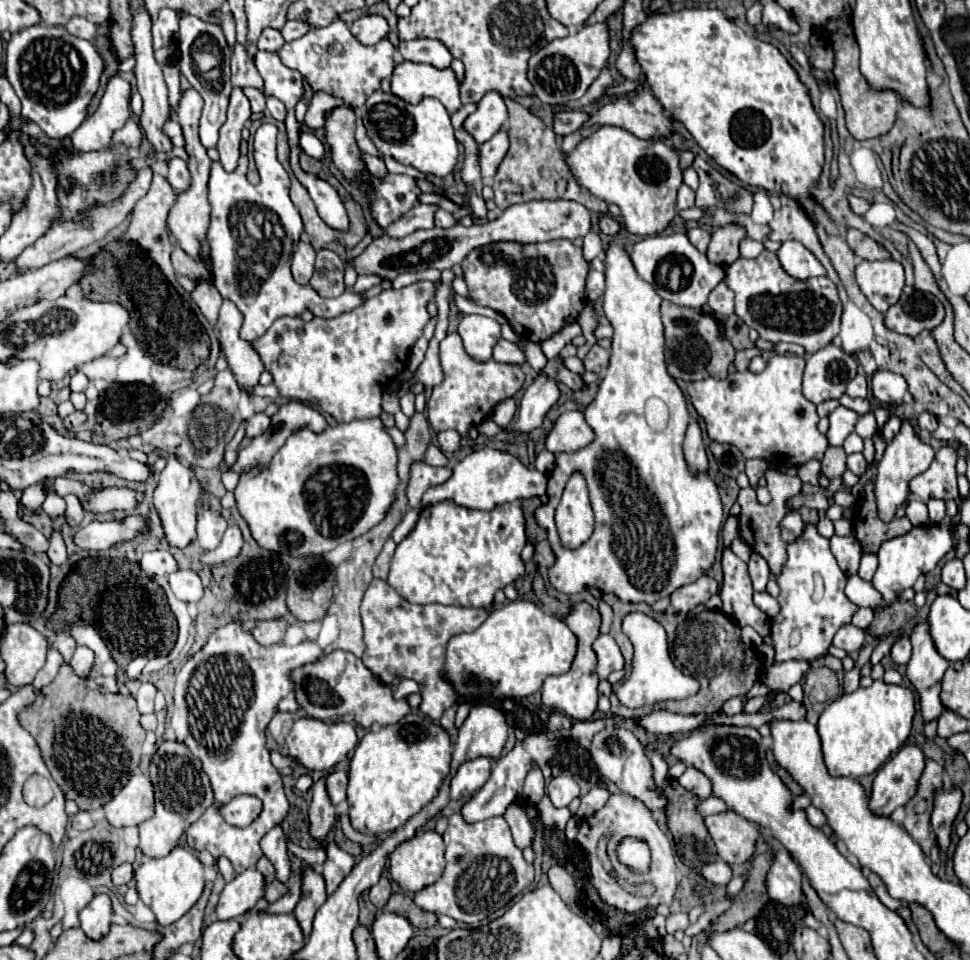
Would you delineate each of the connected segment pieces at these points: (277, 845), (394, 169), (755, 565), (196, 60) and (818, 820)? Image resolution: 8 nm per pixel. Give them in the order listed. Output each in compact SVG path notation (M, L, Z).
M280 826L272 828L264 838L262 838L262 852L264 856L272 862L276 868L276 880L288 882L290 878L290 860L288 860L288 850L286 850L286 838Z
M386 156L384 158L384 162L386 165L387 170L390 173L393 174L408 174L415 179L419 178L427 178L425 174L422 174L420 171L416 170L415 168L412 168L410 166L405 166L400 164L399 162L396 162L392 157Z
M752 552L752 558L748 562L748 570L750 570L752 584L754 584L754 592L764 592L766 584L770 580L770 570L768 570L768 564L764 562L764 558L760 558L758 554Z
M184 10L178 12L178 20L180 20L178 46L188 48L188 50L182 50L178 66L180 66L180 72L186 76L186 80L192 84L192 88L204 100L202 118L200 118L200 142L204 148L214 148L218 142L218 130L226 121L230 92L232 92L230 48L224 40L222 30L216 24L204 22L202 18L196 18L194 14L188 14Z
M808 806L808 808L806 808L806 814L808 814L808 822L810 822L812 826L822 828L822 826L826 824L826 816L824 816L824 812L818 810L816 806Z

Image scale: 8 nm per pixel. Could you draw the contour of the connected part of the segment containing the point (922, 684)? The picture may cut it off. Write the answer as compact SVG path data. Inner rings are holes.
M926 622L912 630L910 640L914 650L906 668L906 676L920 696L920 712L924 724L928 724L936 720L944 710L944 704L940 702L940 682L950 664L934 648Z

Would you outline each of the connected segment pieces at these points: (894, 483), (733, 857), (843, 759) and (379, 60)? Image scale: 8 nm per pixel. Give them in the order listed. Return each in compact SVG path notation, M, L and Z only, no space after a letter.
M904 422L900 434L894 436L894 440L886 446L886 452L878 464L878 472L876 472L876 480L874 480L874 496L876 496L876 504L878 504L878 518L884 524L890 524L894 520L894 512L902 506L906 506L906 500L910 496L908 490L908 482L916 476L922 474L924 470L928 470L928 466L934 460L934 450L930 444L924 444L914 428Z
M730 810L704 818L704 824L714 840L718 856L724 862L742 864L752 858L758 838L758 828L752 822Z
M876 680L870 688L858 688L830 702L818 720L824 762L830 776L860 778L876 772L910 736L914 716L914 696L904 686Z
M334 20L332 24L324 28L314 28L306 32L302 38L296 38L292 42L286 42L280 52L280 60L288 66L298 70L314 92L324 90L330 92L354 108L362 106L366 98L380 88L382 78L388 78L394 70L394 46L388 42L388 38L380 40L374 46L362 46L348 30L348 26L342 20Z

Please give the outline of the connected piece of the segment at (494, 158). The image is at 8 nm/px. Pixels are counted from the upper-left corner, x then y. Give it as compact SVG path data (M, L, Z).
M500 130L486 144L480 146L480 170L484 178L492 178L496 174L506 150L508 150L506 130Z

